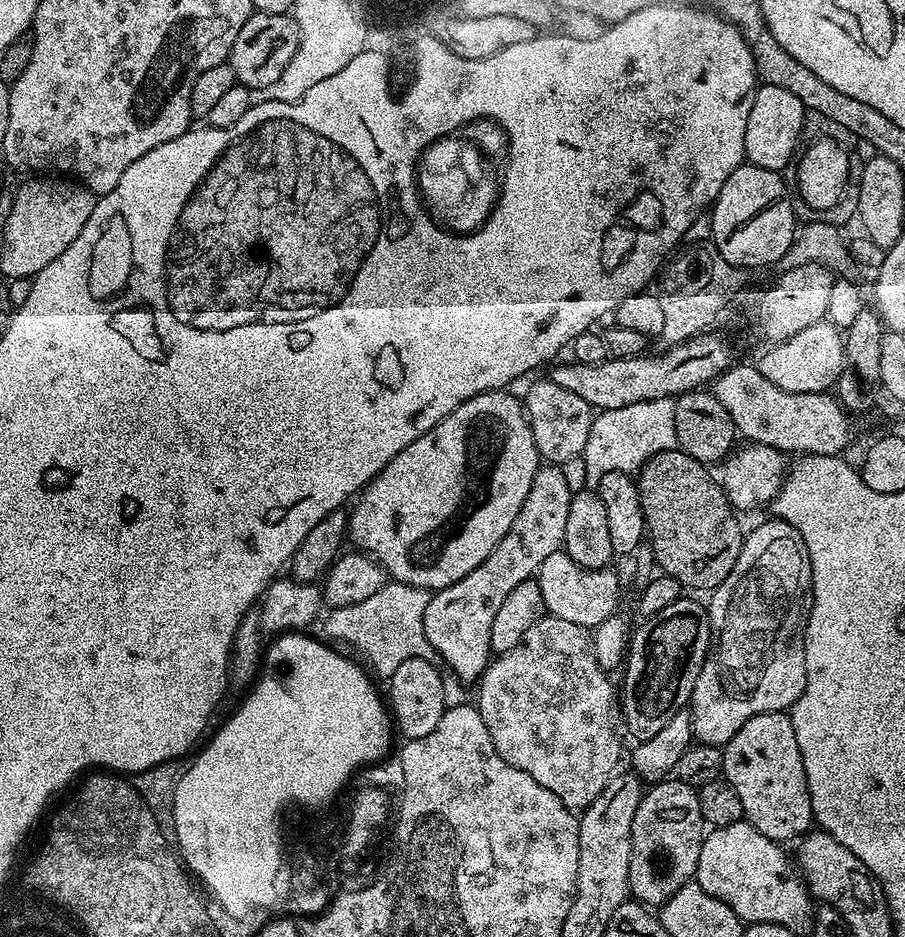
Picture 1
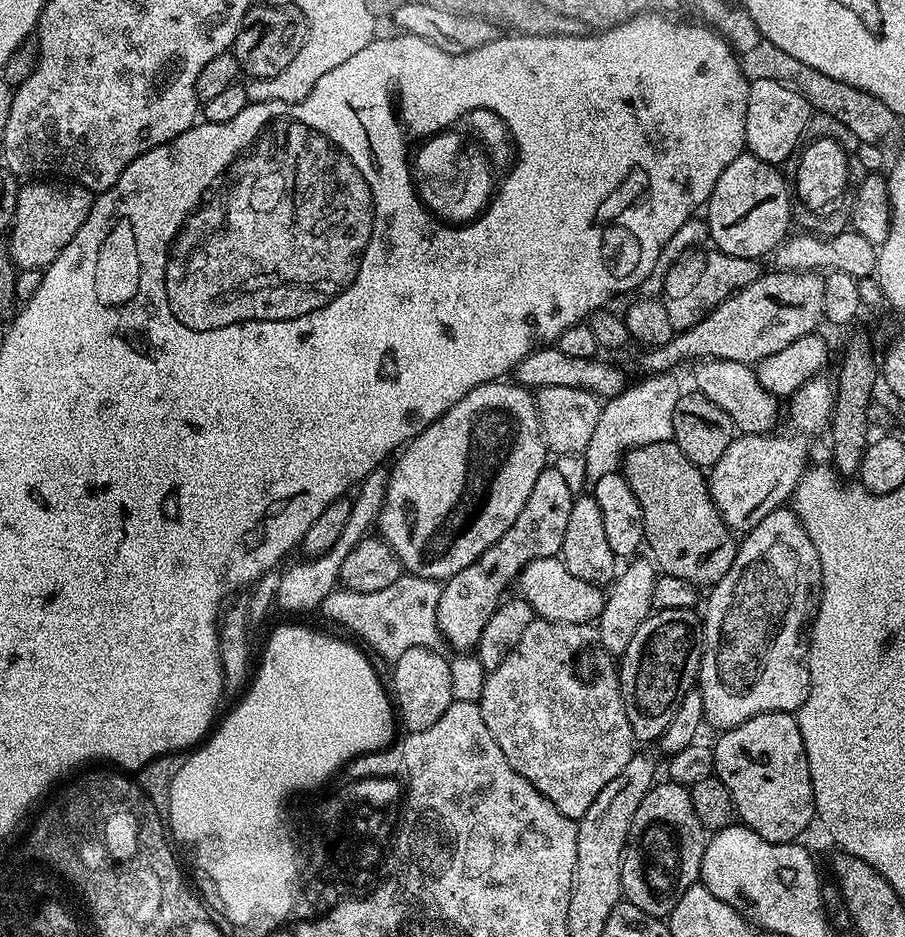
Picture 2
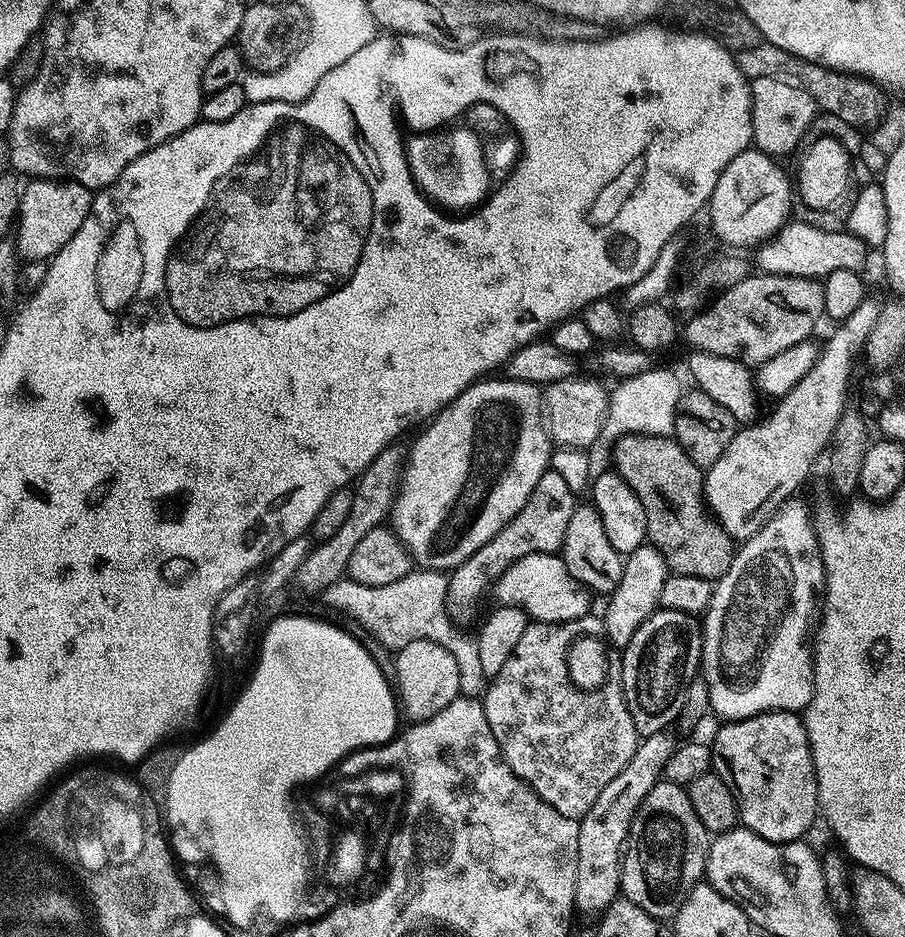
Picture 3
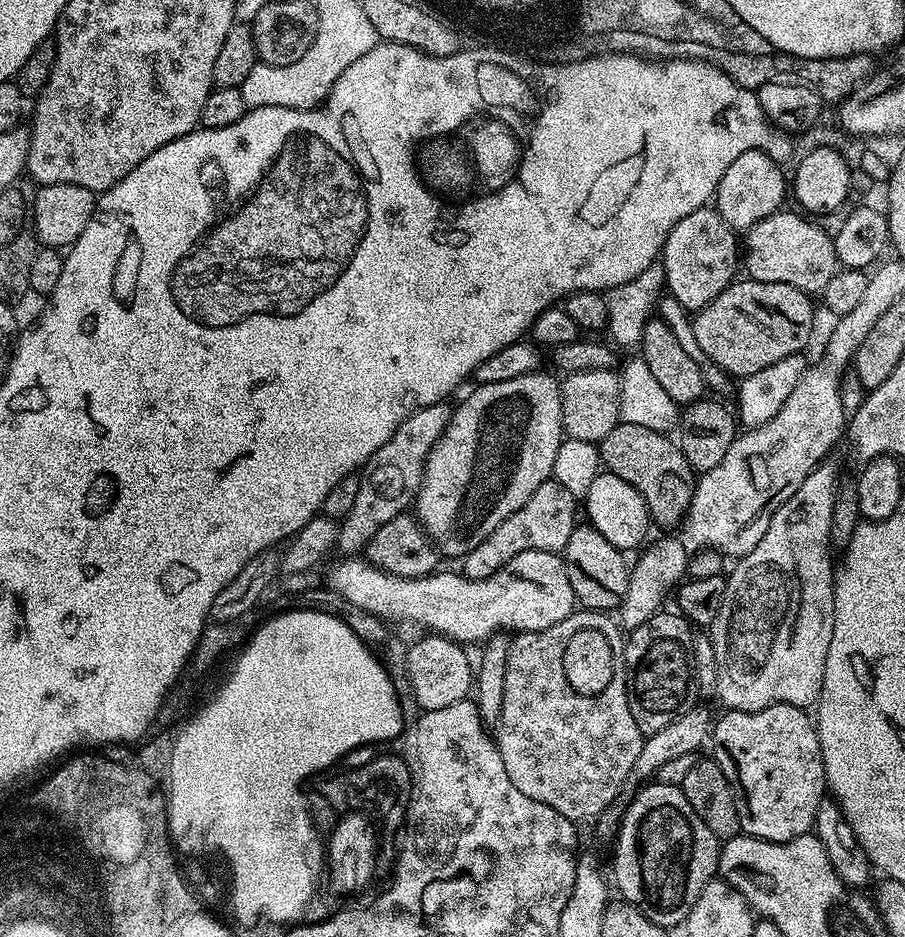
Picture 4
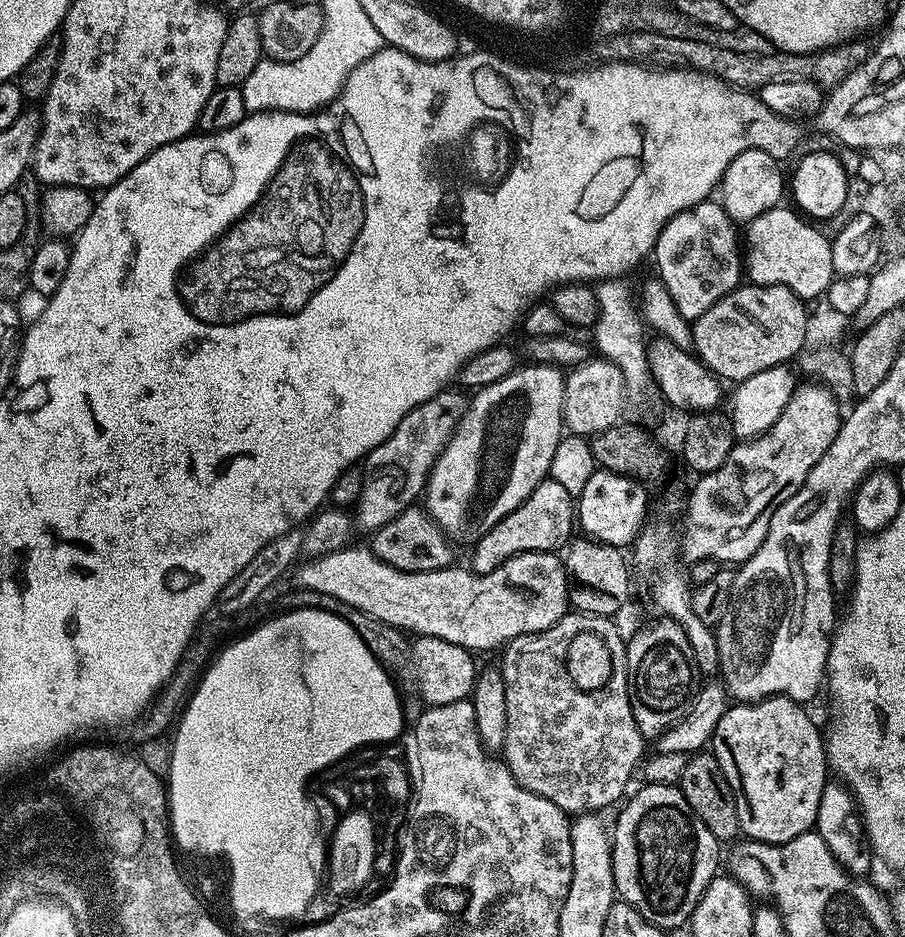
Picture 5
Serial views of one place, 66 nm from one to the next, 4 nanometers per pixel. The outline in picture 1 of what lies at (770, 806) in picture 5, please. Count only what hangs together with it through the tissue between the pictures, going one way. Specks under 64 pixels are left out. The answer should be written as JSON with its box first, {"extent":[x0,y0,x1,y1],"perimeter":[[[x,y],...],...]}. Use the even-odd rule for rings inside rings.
{"extent":[723,711,814,842],"perimeter":[[[787,711],[763,712],[728,744],[723,745],[723,779],[738,794],[742,802],[744,819],[766,838],[777,842],[795,841],[813,827],[814,817],[810,790],[806,782],[806,766],[802,762],[802,750],[798,750],[798,738],[794,738],[794,726]]]}

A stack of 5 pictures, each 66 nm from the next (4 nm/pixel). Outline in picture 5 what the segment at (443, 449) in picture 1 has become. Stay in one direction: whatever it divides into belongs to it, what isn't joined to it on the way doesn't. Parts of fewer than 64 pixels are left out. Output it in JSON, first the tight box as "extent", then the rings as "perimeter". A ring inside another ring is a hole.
{"extent":[426,362,565,542],"perimeter":[[[528,362],[502,378],[502,382],[494,382],[479,389],[471,397],[462,422],[456,427],[455,434],[429,472],[426,485],[426,510],[449,537],[465,536],[469,542],[479,540],[498,522],[502,522],[506,514],[522,506],[522,502],[530,498],[534,486],[549,479],[554,452],[565,431],[565,379],[565,373],[555,364]]]}

